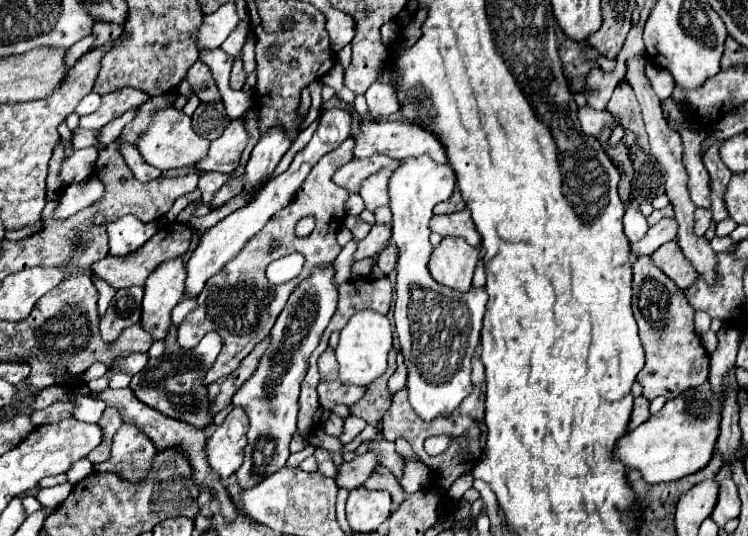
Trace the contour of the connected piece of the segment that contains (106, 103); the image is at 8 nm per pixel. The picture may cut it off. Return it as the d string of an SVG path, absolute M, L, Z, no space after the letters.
M134 88L116 90L112 94L102 96L102 106L96 112L92 112L92 114L82 116L78 126L84 128L84 130L100 130L102 126L106 126L108 122L112 122L114 118L120 118L130 108L142 106L148 98L150 96L142 94L142 90L134 90Z

